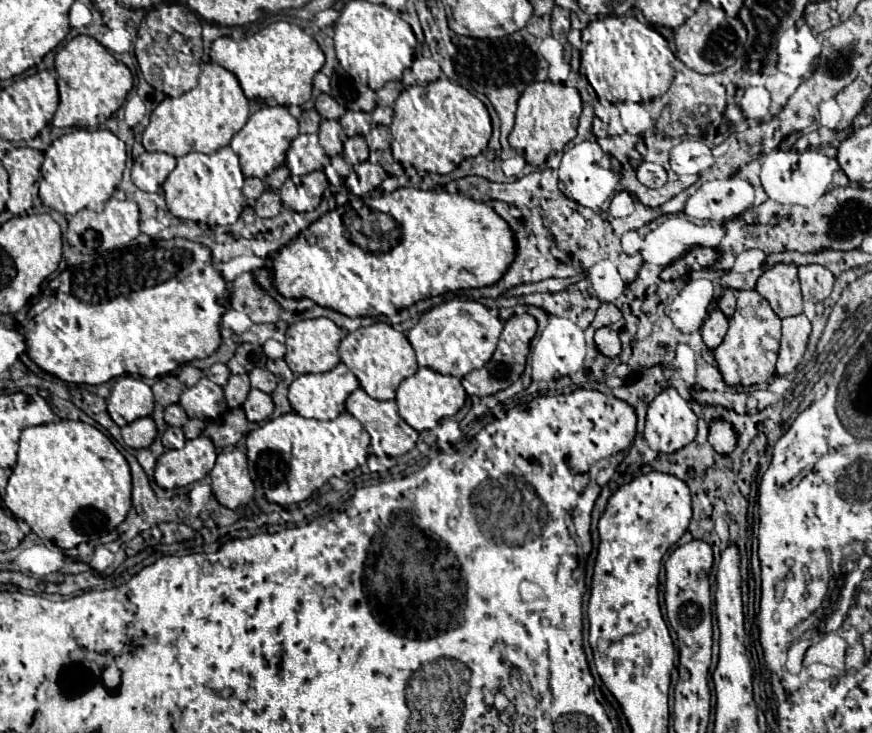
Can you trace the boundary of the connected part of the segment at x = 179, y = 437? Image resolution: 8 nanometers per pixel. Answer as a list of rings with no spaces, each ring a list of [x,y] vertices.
[[[169,426],[161,437],[163,446],[167,450],[181,450],[185,446],[185,438],[181,428]]]

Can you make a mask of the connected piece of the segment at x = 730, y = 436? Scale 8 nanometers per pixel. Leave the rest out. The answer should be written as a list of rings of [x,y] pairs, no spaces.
[[[723,418],[711,420],[709,444],[715,448],[717,454],[731,454],[737,446],[737,440],[739,440],[739,434],[735,432],[731,422],[727,422]]]

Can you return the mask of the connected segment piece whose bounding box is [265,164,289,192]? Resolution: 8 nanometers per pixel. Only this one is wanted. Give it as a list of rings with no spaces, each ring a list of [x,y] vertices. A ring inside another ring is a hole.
[[[281,164],[277,170],[273,170],[267,178],[265,178],[265,184],[269,190],[279,190],[279,186],[289,178],[289,168],[285,164]]]

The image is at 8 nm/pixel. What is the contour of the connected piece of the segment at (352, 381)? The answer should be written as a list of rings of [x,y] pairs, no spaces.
[[[341,362],[333,370],[323,374],[301,374],[297,376],[289,386],[289,402],[293,410],[303,418],[315,418],[315,420],[335,420],[345,410],[347,396],[359,388],[359,380],[355,374]]]

